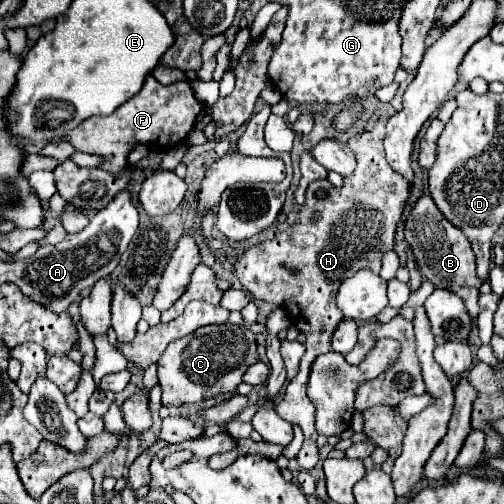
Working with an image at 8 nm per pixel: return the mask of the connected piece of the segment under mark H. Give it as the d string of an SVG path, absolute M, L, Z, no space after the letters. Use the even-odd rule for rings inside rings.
M382 115L376 119L376 125L372 129L362 131L362 135L354 135L348 139L348 147L352 149L354 157L356 157L356 169L350 177L344 179L342 187L334 187L330 181L312 181L312 185L308 185L306 189L306 203L300 207L296 223L290 225L286 231L282 231L280 235L276 235L270 241L262 241L260 245L252 247L250 251L238 255L236 259L236 275L240 279L240 283L250 291L252 297L262 299L274 307L284 307L288 309L290 321L298 327L300 333L306 335L306 353L300 361L300 371L298 375L288 383L286 391L284 391L284 399L282 403L276 405L276 411L280 417L288 419L290 423L298 423L304 431L304 445L298 453L298 463L302 469L312 471L318 463L318 445L316 445L316 425L314 425L314 405L310 403L310 399L306 397L306 381L308 381L308 373L310 373L310 365L312 361L330 351L330 337L336 329L336 325L342 321L342 313L336 307L336 293L338 287L342 285L344 279L356 275L360 269L370 269L372 273L380 271L382 265L382 257L386 251L390 251L394 247L394 235L398 229L398 223L402 219L406 201L410 199L410 185L406 183L406 179L402 175L398 175L394 169L390 169L386 155L384 155L384 147L382 147L382 139L386 135L386 121L388 117ZM318 189L326 189L330 193L330 197L326 201L318 201L314 197L314 193ZM314 213L320 213L320 221L312 221ZM302 319L308 323L310 329L302 329Z

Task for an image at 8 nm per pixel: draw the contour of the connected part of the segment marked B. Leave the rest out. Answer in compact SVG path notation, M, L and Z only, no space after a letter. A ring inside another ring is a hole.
M424 195L418 199L414 205L412 213L406 217L406 227L404 227L406 241L412 247L412 253L418 261L418 267L422 275L432 281L436 287L448 289L452 293L458 293L458 297L464 299L468 313L472 315L472 323L478 315L478 289L480 289L480 279L476 275L476 261L474 253L470 247L470 241L456 229L436 207L430 195Z

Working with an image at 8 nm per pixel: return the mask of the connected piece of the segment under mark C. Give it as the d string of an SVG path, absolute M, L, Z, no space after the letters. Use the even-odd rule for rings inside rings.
M208 325L196 329L188 337L176 339L168 345L158 361L158 377L162 387L164 407L182 407L212 399L220 393L236 391L246 369L258 361L256 335L246 325Z

